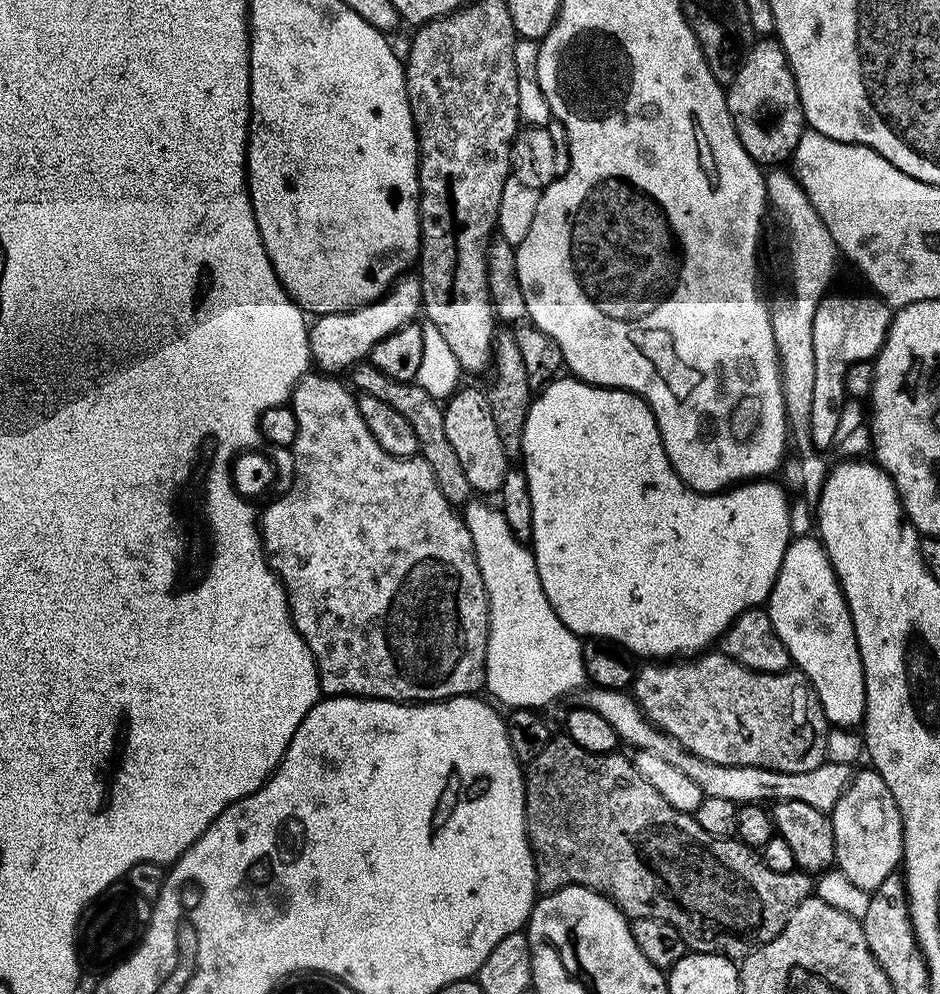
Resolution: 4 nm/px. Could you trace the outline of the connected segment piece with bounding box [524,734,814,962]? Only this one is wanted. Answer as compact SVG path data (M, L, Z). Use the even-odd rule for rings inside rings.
M567 734L553 735L551 742L524 768L524 813L526 814L526 830L528 831L528 845L532 848L532 857L536 863L536 882L541 893L556 892L559 888L565 888L571 884L577 884L583 888L589 888L600 892L613 900L620 911L629 918L658 918L670 922L682 934L685 949L693 952L709 952L724 956L733 962L743 961L744 957L753 952L755 948L761 948L766 942L770 942L786 926L790 914L797 906L813 895L814 880L807 872L799 870L786 874L774 874L760 861L759 855L753 849L733 838L730 840L715 840L702 826L698 826L695 815L674 810L642 774L633 766L631 759L626 755L620 756L619 751L594 754L590 750L582 750L578 742L571 740Z

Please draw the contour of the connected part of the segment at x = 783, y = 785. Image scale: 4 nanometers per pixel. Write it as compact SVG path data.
M595 686L588 689L590 689L589 692L586 692L587 690L581 691L578 696L580 697L579 703L583 707L594 710L594 714L602 714L602 718L606 718L606 722L610 722L610 726L614 726L617 737L623 743L625 740L626 743L633 744L633 749L643 750L650 754L658 754L658 758L663 758L666 762L670 762L670 766L678 766L678 770L682 770L682 774L687 774L694 782L698 782L698 786L704 791L706 796L730 798L730 802L734 802L737 806L742 804L759 804L761 802L807 802L808 805L814 806L814 810L831 813L832 807L838 802L838 798L842 798L842 794L847 790L848 785L852 783L854 768L851 764L825 762L814 766L814 770L806 770L805 772L775 772L774 770L766 770L758 766L735 768L734 766L722 766L714 762L706 762L702 758L687 752L678 741L666 735L661 728L655 728L644 717L643 710L637 706L636 697L627 691Z

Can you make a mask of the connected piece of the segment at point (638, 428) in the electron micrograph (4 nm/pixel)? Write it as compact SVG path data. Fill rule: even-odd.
M567 378L556 380L544 389L539 389L533 399L526 426L522 434L522 470L530 486L530 502L534 506L534 530L530 541L532 556L536 560L538 578L546 598L561 622L580 638L595 638L611 641L631 652L636 658L641 656L652 662L668 662L673 658L692 658L721 639L724 631L736 621L747 608L761 607L767 601L782 558L788 545L794 539L792 516L788 513L788 496L772 478L753 480L737 484L723 492L696 492L685 484L684 479L674 470L658 430L658 422L650 406L633 392L622 388L600 388L597 384L587 384L585 380Z

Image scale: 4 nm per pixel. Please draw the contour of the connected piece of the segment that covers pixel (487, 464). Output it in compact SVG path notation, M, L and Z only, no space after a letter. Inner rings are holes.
M461 387L452 393L443 405L446 435L466 473L473 493L499 493L502 482L510 467L510 458L502 446L502 438L498 438L498 429L494 426L494 418L490 414L490 402L487 391L476 388Z

